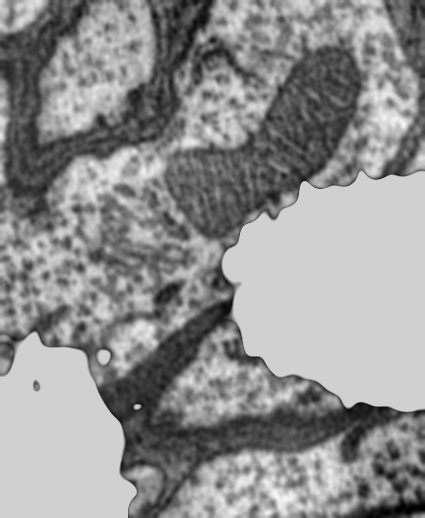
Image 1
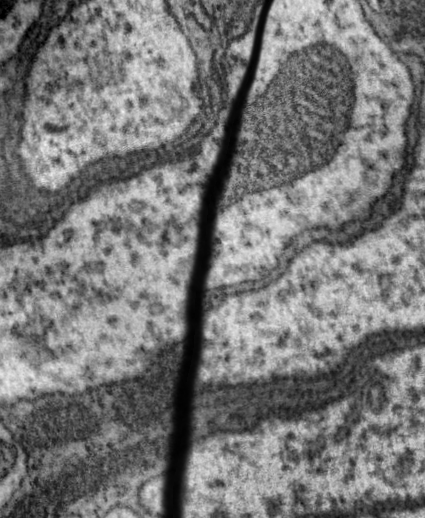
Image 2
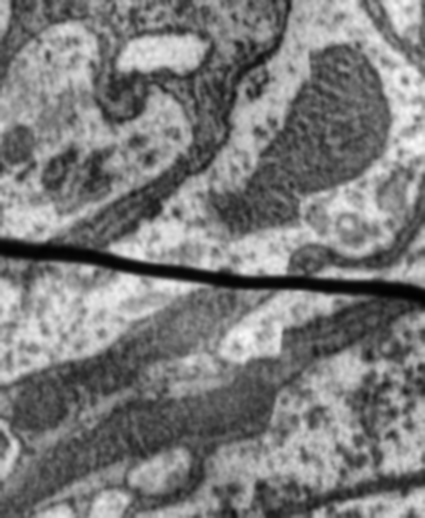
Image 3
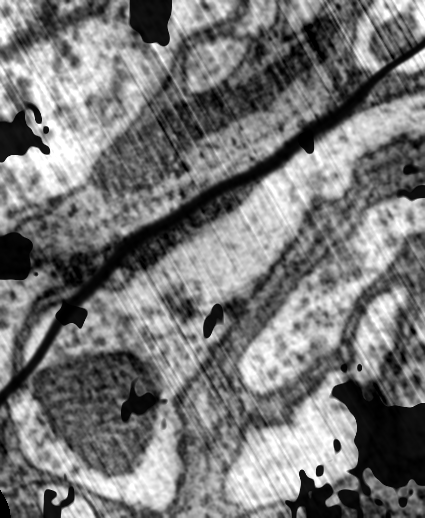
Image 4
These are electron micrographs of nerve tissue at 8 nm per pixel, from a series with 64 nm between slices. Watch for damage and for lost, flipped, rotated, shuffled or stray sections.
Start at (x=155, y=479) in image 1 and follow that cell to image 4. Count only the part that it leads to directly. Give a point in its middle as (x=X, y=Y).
(x=209, y=61)

